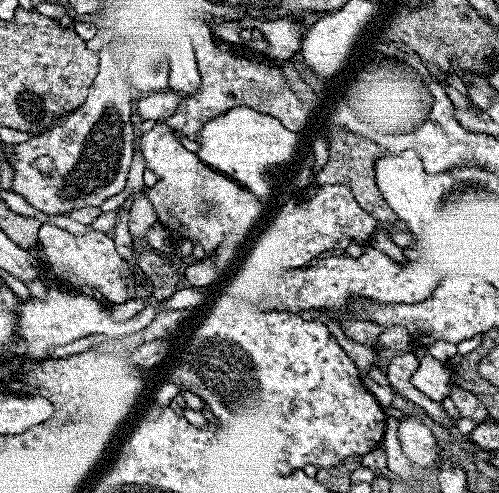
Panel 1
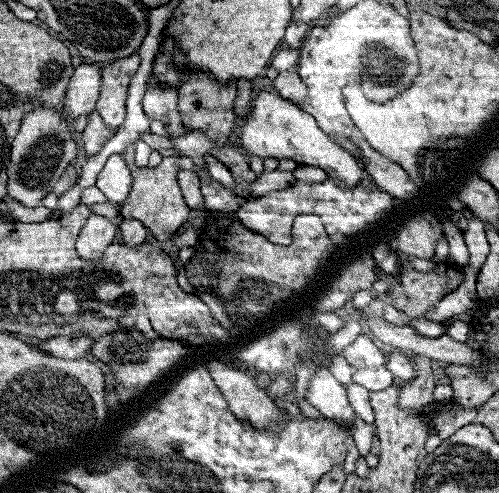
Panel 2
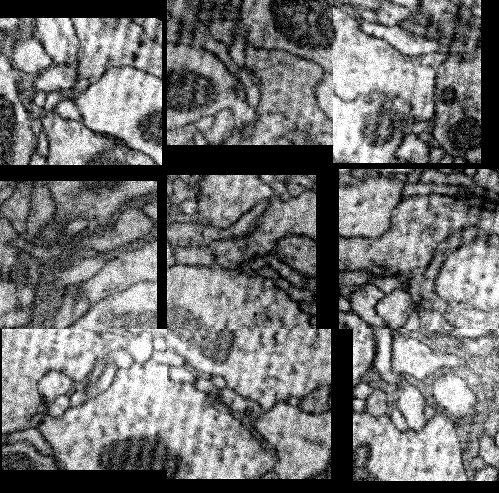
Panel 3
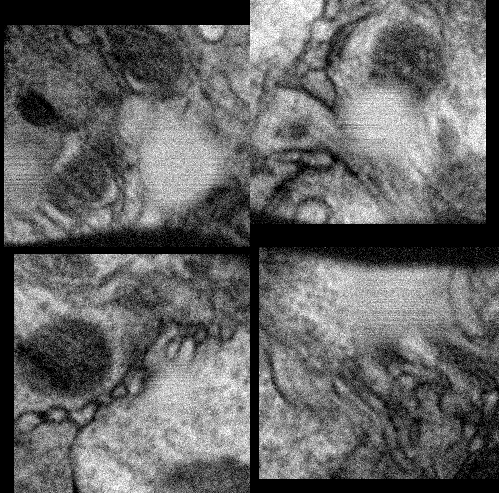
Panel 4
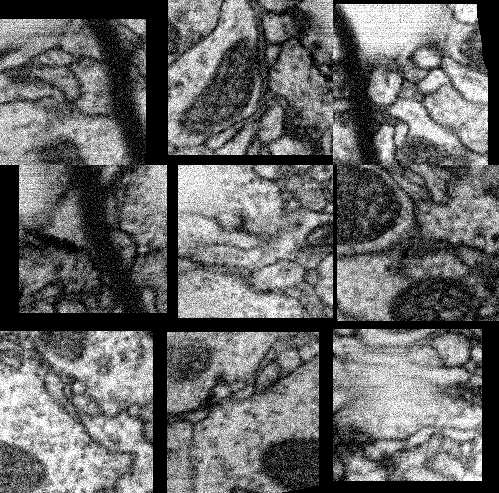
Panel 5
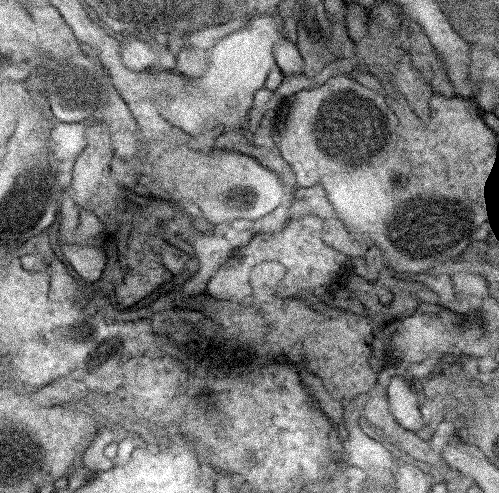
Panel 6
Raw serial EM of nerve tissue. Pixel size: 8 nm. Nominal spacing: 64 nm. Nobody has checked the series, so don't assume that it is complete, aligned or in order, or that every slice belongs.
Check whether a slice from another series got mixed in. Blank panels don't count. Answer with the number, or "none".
none

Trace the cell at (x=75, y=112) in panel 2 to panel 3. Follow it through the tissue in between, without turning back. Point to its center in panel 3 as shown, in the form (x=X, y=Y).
(x=55, y=78)

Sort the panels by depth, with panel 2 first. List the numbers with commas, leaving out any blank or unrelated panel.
2, 4, 6, 5, 1, 3

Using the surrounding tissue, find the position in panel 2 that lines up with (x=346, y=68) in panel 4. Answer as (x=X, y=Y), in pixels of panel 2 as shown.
(x=320, y=71)

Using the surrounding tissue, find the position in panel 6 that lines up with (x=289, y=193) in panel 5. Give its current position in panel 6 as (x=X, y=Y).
(x=79, y=303)

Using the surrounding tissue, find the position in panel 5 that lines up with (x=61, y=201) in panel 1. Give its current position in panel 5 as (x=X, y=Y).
(x=190, y=126)

